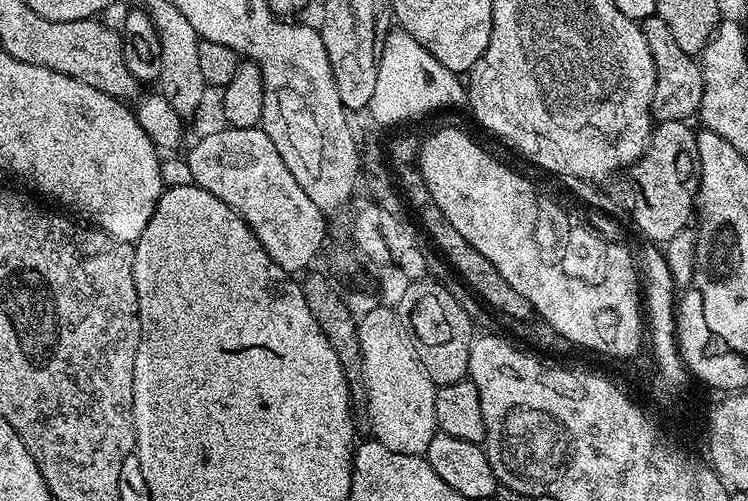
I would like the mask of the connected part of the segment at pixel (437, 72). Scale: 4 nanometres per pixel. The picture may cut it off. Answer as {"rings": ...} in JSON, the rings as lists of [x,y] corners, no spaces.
{"rings":[[[393,27],[380,46],[378,83],[374,85],[374,98],[370,98],[367,111],[380,124],[400,124],[415,116],[424,116],[435,108],[448,108],[451,104],[464,104],[466,88],[457,73],[446,70],[434,54],[430,54],[405,28]]]}

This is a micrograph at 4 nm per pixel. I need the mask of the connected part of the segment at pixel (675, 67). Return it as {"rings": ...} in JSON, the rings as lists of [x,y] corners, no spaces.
{"rings":[[[648,16],[645,20],[639,21],[642,34],[646,38],[646,46],[650,46],[650,54],[654,58],[654,66],[656,67],[656,81],[654,82],[654,92],[652,94],[652,114],[657,121],[661,120],[683,120],[691,121],[700,111],[700,103],[702,102],[702,90],[704,89],[704,70],[701,61],[695,55],[686,50],[682,50],[682,46],[678,46],[678,42],[674,42],[674,34],[670,34],[670,26],[666,26],[666,22],[660,16]]]}

